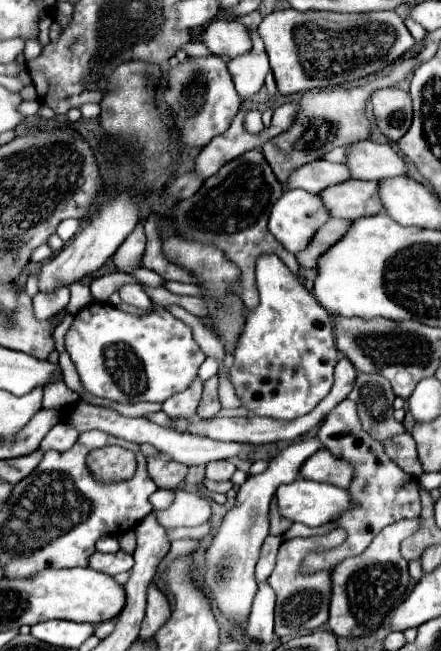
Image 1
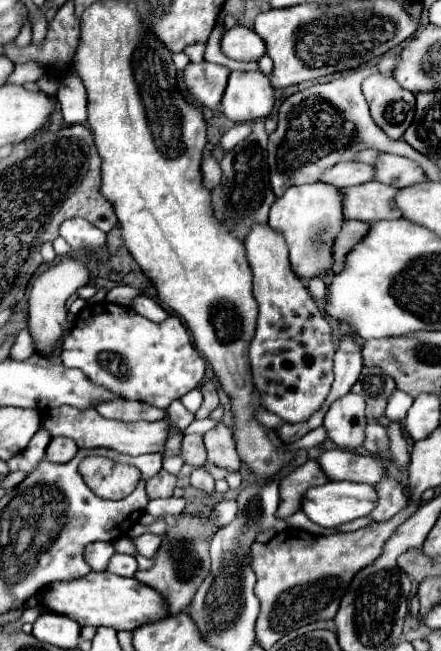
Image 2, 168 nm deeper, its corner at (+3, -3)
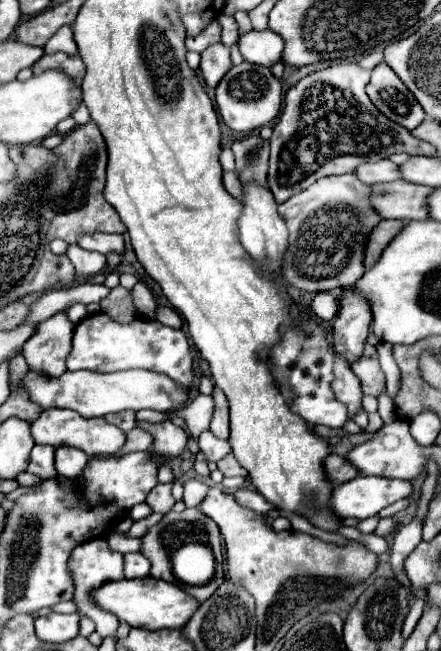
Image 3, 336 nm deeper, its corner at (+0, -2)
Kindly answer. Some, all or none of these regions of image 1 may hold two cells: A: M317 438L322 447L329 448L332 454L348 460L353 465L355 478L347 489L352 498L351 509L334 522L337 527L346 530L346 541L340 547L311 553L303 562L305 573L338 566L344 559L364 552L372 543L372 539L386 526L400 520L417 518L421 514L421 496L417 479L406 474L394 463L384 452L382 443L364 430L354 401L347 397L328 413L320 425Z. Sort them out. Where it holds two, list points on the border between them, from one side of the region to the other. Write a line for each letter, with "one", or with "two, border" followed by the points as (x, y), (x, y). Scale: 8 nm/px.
A: one

